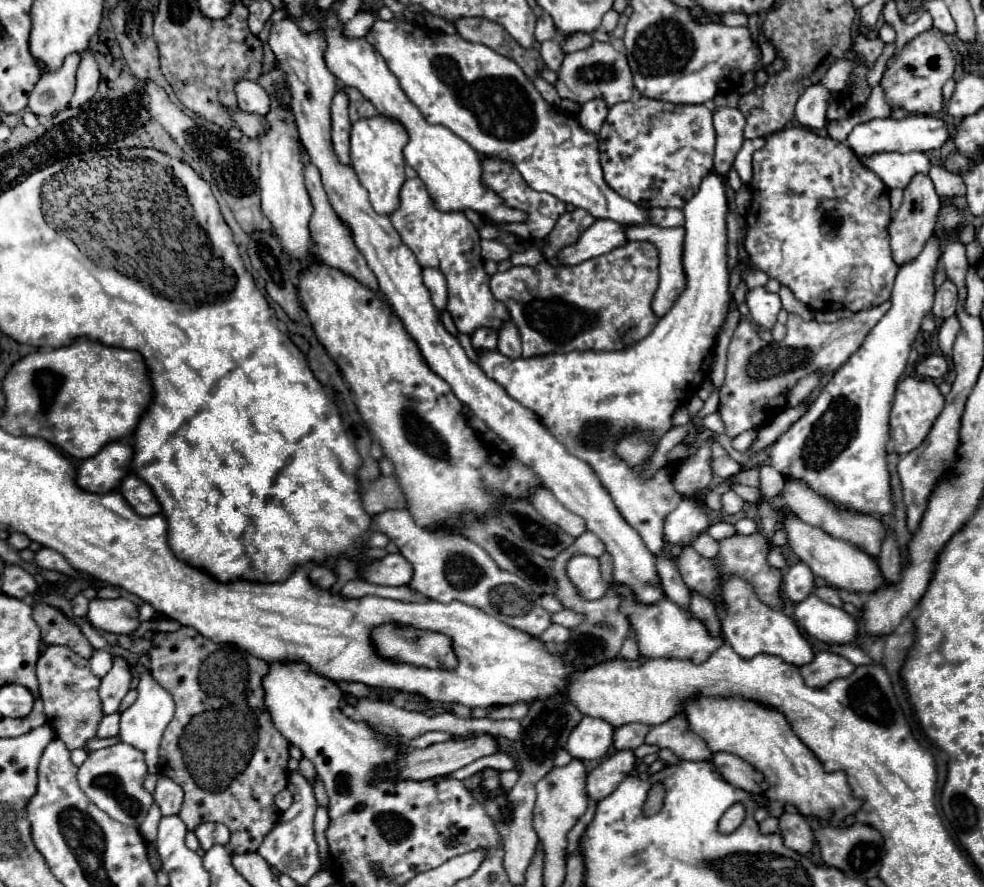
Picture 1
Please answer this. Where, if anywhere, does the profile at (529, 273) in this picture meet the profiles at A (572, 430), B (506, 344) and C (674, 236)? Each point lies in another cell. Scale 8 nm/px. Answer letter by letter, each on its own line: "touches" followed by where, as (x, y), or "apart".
A: touches (592, 350)
B: touches (519, 336)
C: touches (658, 272)

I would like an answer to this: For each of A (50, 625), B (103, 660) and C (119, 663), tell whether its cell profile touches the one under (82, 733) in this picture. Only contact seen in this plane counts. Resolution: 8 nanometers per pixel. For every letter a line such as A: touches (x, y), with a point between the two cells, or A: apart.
A: touches (69, 649)
B: touches (92, 670)
C: touches (100, 697)

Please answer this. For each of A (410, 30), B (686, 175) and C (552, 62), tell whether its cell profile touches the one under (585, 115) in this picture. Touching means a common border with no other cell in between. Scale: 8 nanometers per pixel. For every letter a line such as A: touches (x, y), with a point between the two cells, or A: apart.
A: touches (584, 126)
B: touches (604, 120)
C: apart

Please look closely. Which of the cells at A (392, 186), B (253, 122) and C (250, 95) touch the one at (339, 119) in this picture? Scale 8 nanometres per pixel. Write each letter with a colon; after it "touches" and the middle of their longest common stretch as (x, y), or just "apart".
A: touches (349, 144)
B: apart
C: apart

